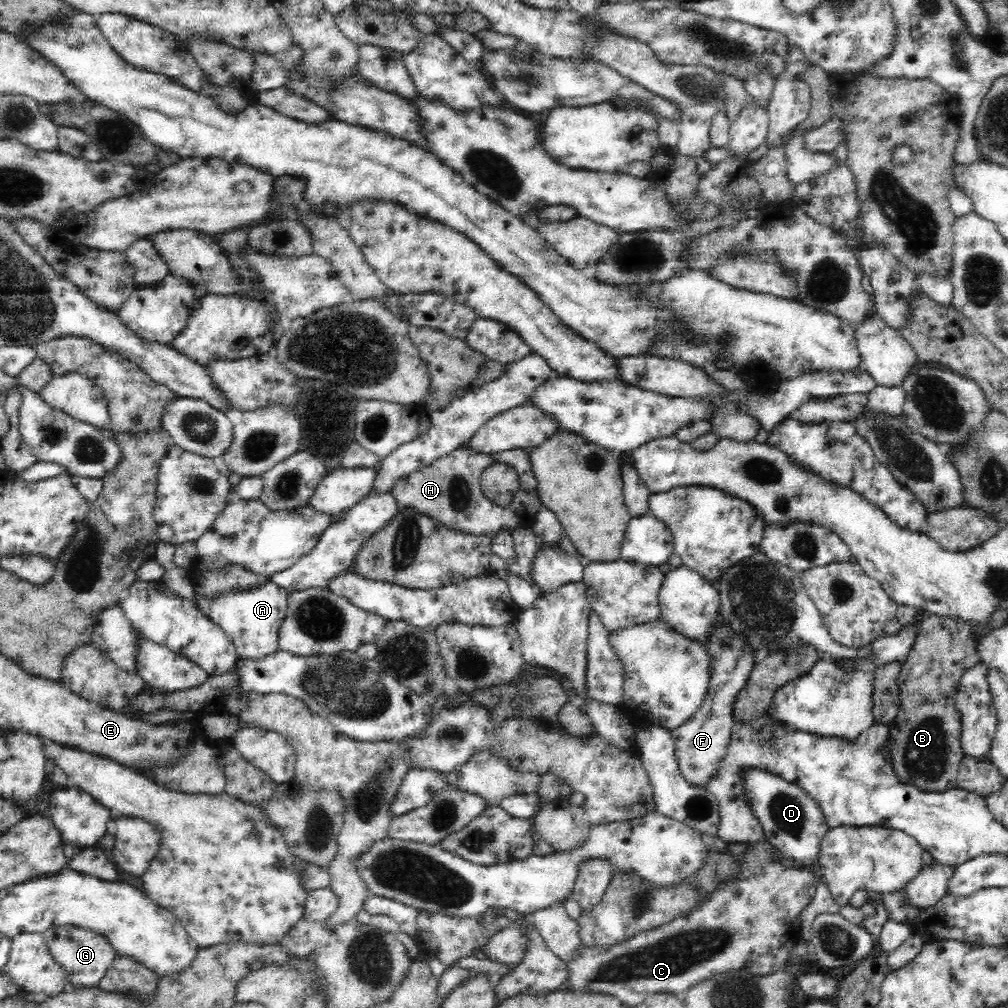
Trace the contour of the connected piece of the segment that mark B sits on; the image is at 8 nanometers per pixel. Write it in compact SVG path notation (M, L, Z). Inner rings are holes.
M937 614L922 618L917 636L909 648L899 672L897 682L900 706L893 724L888 728L891 765L901 783L908 783L923 791L945 791L956 788L960 763L965 757L960 746L961 718L955 707L956 693L961 676L972 666L980 663L974 649L975 636L968 623Z

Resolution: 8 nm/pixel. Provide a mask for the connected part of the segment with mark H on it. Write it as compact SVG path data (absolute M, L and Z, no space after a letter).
M458 448L446 456L437 458L424 469L400 479L392 487L391 496L397 500L400 510L410 508L423 516L433 518L449 530L460 530L463 534L488 536L494 539L501 531L513 533L516 529L533 528L538 512L543 508L537 498L514 498L512 510L500 507L483 496L480 488L480 474L486 466L506 463L518 473L523 488L535 489L534 475L528 461L528 450L516 449L503 453L480 454L470 449Z

